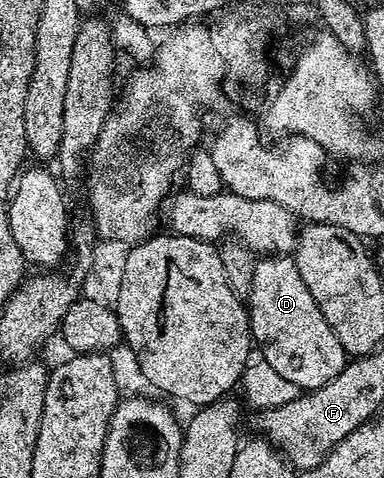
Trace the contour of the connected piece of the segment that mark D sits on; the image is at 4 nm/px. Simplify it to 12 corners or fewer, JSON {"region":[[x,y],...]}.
{"region":[[260,257],[250,294],[262,361],[321,388],[347,367],[294,257]]}

